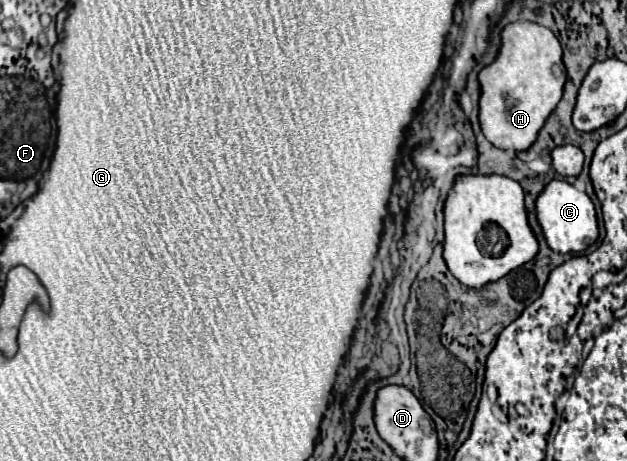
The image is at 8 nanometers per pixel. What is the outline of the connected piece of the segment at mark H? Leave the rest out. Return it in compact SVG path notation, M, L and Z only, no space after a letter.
M512 22L502 32L502 48L498 58L480 72L482 96L480 96L480 128L488 142L500 150L526 152L538 138L544 122L562 98L564 82L568 78L566 66L562 62L562 46L552 30L534 22Z

